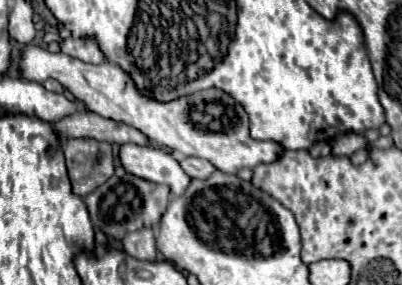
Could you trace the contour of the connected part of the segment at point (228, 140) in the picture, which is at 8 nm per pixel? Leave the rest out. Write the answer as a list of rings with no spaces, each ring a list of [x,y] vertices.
[[[25,46],[23,48],[23,58],[21,58],[21,74],[25,80],[33,80],[33,82],[45,82],[47,78],[55,78],[63,84],[63,88],[67,88],[75,98],[83,100],[87,104],[87,108],[91,112],[97,112],[105,118],[113,118],[119,122],[125,122],[137,130],[141,130],[147,138],[151,138],[157,146],[185,154],[185,156],[197,156],[197,158],[205,158],[209,160],[219,172],[223,174],[237,174],[241,168],[255,168],[257,164],[267,164],[267,162],[275,162],[281,154],[283,154],[283,146],[273,142],[273,140],[255,140],[249,134],[249,116],[243,110],[243,106],[229,96],[227,92],[219,90],[219,88],[209,88],[209,90],[199,90],[195,94],[187,94],[181,96],[177,100],[171,102],[159,102],[155,98],[143,96],[137,88],[135,82],[131,80],[131,76],[117,64],[113,62],[105,62],[105,64],[87,64],[81,62],[77,58],[71,58],[63,52],[49,52],[43,50],[39,46]]]

